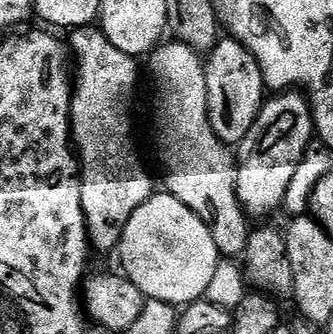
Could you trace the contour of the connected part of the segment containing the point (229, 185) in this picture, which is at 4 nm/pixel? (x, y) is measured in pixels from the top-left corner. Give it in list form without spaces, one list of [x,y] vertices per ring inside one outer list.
[[[179,41],[161,42],[160,46],[155,51],[151,52],[147,56],[146,62],[148,62],[148,71],[146,67],[146,75],[152,78],[152,87],[156,90],[156,96],[152,99],[152,123],[156,126],[156,155],[160,158],[160,167],[164,170],[164,183],[166,186],[167,194],[178,197],[178,201],[182,201],[182,205],[186,205],[186,209],[193,211],[200,220],[210,229],[210,233],[214,237],[214,245],[218,245],[221,256],[224,257],[240,257],[243,256],[244,250],[246,249],[247,239],[250,232],[249,216],[244,210],[244,206],[240,204],[240,198],[236,192],[236,159],[230,152],[229,144],[223,143],[219,137],[214,133],[214,129],[210,125],[208,120],[208,106],[206,105],[206,77],[204,76],[204,65],[205,60],[201,58],[197,52],[193,51],[192,48],[187,47],[184,43]]]

